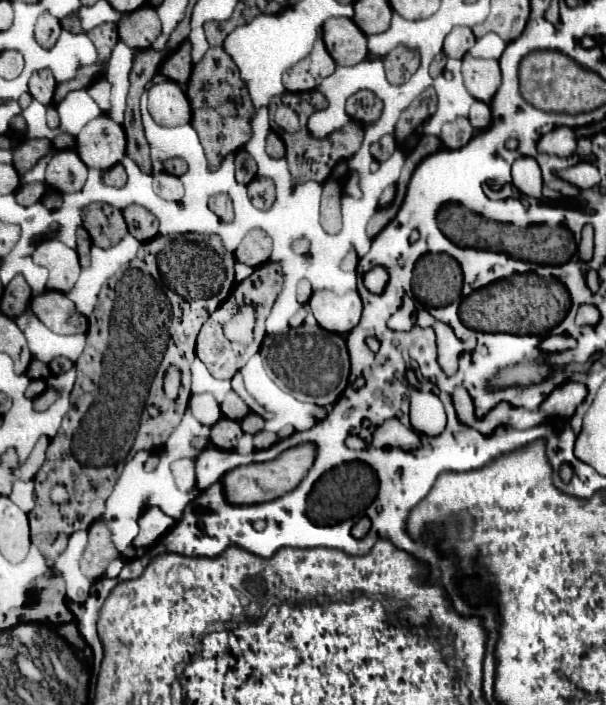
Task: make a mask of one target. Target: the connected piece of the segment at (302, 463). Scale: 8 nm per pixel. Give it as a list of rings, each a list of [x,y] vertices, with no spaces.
[[[302,444],[302,446],[296,446],[296,448],[282,452],[276,460],[262,462],[262,464],[238,466],[222,478],[224,496],[234,506],[250,506],[250,504],[262,504],[262,502],[276,500],[300,484],[300,480],[310,470],[312,462],[314,462],[314,446]]]

